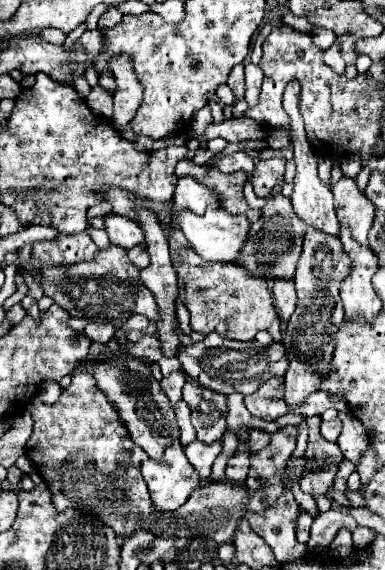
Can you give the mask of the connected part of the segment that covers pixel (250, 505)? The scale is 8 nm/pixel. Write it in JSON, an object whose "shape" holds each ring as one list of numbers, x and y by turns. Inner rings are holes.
{"shape":[[78,368,72,374,72,384,62,392,56,404,46,406,40,400,28,404,28,412,34,418,32,434,26,442,26,456,38,466,38,472,46,480,52,502,58,510,86,508,96,512,98,518,106,520,118,536,134,534,136,530,148,530,156,536,206,536,216,544,230,542,238,528,238,522,248,514,264,514,266,508,274,506,276,500,290,488,292,482,304,478,310,470,310,462,298,460,288,462,282,474,270,476,258,492,250,492,246,484,212,482,206,488,192,492,188,502,176,512,158,512,150,504,148,488,140,472,140,464,146,460,146,452,130,440,130,434,120,420,116,406,96,386,94,376]]}

